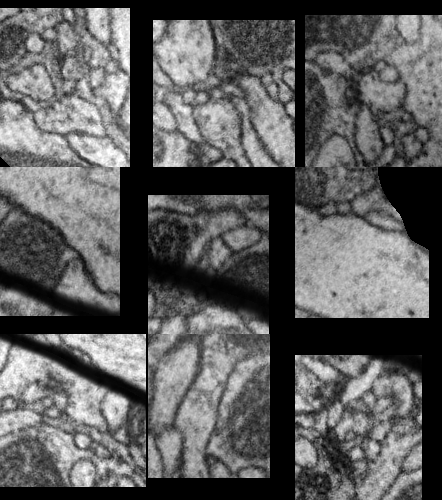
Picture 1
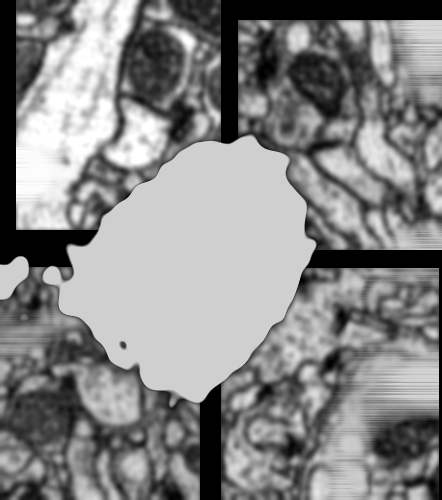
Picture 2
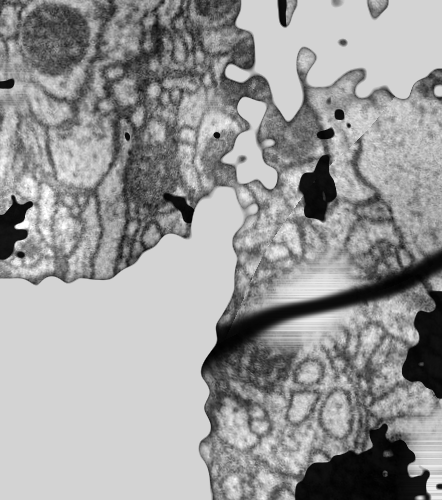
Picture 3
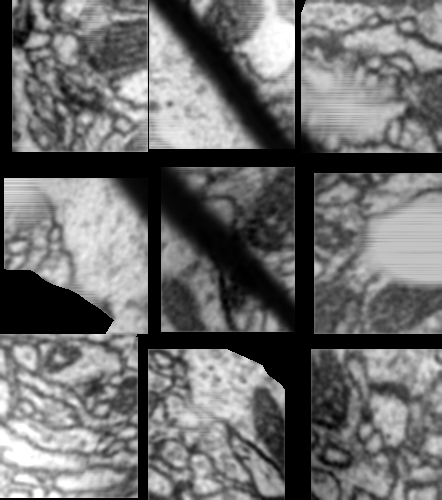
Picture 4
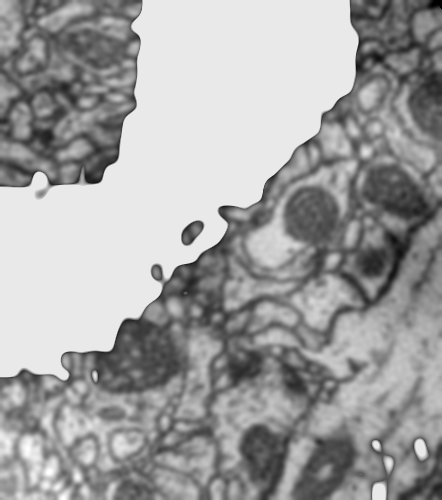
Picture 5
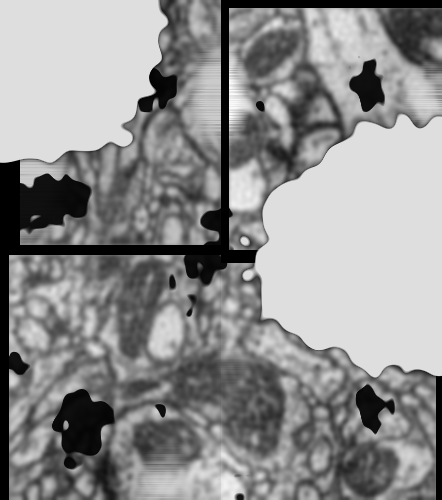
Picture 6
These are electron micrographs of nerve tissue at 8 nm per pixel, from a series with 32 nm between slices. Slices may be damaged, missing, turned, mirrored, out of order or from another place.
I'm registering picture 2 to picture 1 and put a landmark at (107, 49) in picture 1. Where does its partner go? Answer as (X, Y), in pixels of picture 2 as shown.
(391, 99)

